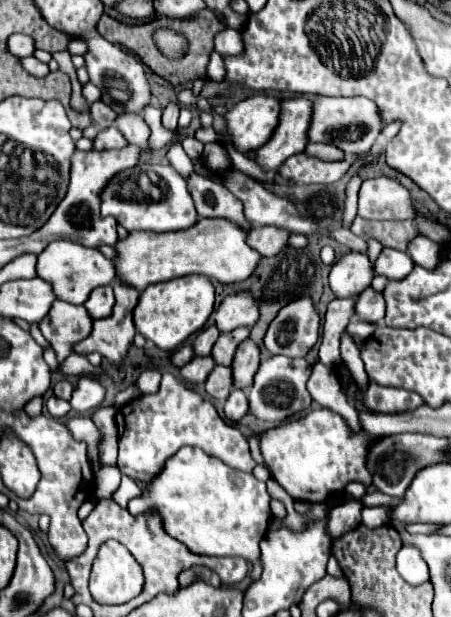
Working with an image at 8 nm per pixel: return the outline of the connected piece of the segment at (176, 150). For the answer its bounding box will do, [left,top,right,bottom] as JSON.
[166,139,194,177]

